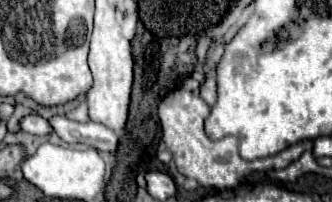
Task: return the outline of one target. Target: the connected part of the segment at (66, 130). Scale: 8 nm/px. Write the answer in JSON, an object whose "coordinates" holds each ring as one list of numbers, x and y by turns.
{"coordinates":[[52,117,50,123,54,131,60,135,60,139,64,139,66,143,84,143,96,151,116,153,118,135,102,123,76,123,66,117]]}

